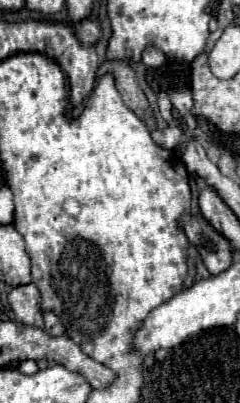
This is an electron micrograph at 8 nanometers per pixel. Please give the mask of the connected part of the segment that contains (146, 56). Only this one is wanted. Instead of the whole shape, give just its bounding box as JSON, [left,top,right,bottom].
[143,46,167,68]

